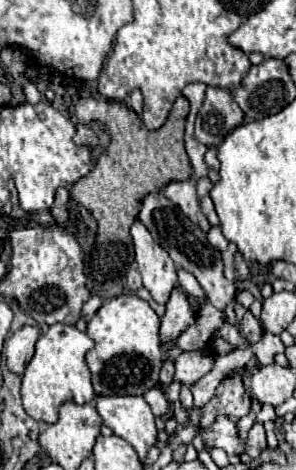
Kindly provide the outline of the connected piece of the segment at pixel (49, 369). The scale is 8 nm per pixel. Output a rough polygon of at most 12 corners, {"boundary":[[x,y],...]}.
{"boundary":[[65,323],[39,337],[23,407],[55,423],[65,401],[95,399],[85,355],[95,343]]}

